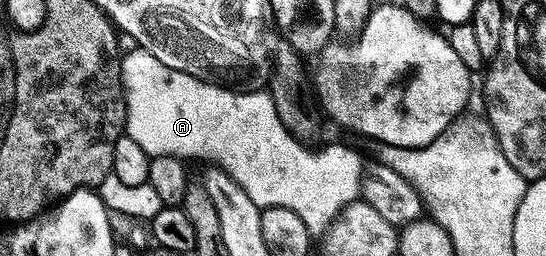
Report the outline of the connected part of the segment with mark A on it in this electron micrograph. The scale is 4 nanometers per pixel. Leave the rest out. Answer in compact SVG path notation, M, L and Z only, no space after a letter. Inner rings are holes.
M138 47L132 48L133 51L127 52L122 56L120 65L122 67L122 83L123 93L126 95L127 105L127 124L125 126L126 136L133 139L135 143L140 144L141 149L151 157L160 157L161 155L169 155L170 157L181 157L184 159L203 159L211 161L210 164L217 166L226 171L232 179L242 188L249 199L253 203L257 203L260 209L269 206L281 206L296 211L297 215L301 215L302 221L313 235L322 234L328 226L332 224L336 215L345 206L358 200L362 192L362 171L365 167L364 161L361 161L360 155L353 149L345 145L327 145L323 151L315 153L309 149L304 142L296 140L290 131L281 121L280 115L277 113L276 104L273 103L270 92L259 90L257 92L245 93L242 90L231 90L226 86L215 85L210 81L205 81L199 77L185 74L185 72L175 71L171 67L166 67L155 55Z

